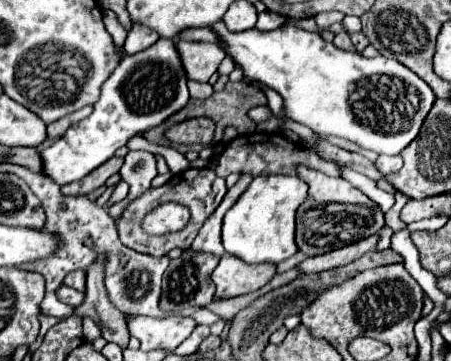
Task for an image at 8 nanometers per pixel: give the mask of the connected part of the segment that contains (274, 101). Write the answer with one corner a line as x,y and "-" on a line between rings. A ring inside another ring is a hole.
260,86
260,90
266,94
266,98
268,98
268,108
272,110
272,114
280,114
280,110
282,110
282,98
280,98
280,94
276,94
272,88
268,88
268,86

